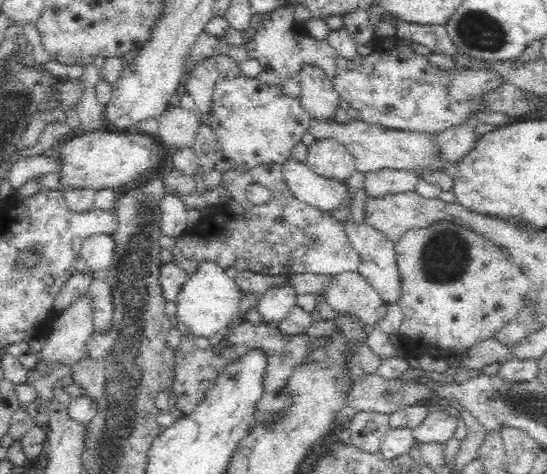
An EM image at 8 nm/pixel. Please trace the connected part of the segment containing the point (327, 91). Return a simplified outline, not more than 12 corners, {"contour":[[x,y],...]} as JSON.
{"contour":[[316,66],[297,80],[300,105],[319,122],[334,122],[340,96]]}

